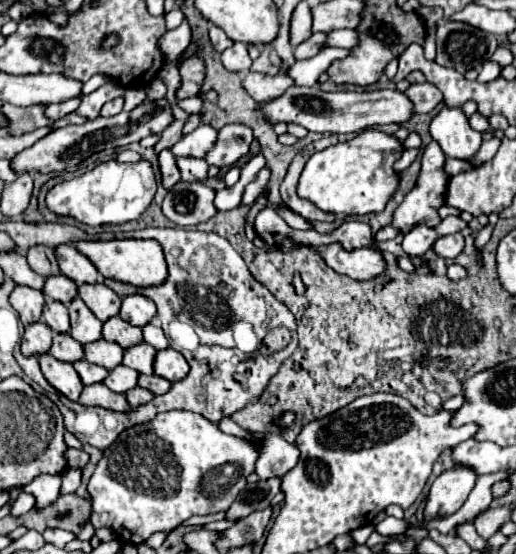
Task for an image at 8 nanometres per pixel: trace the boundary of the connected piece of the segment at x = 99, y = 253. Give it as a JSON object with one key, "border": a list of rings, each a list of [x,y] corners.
{"border":[[[110,240],[110,242],[82,242],[82,244],[74,244],[86,258],[92,260],[92,264],[98,268],[98,272],[104,278],[112,278],[118,282],[126,282],[138,288],[148,288],[148,286],[160,286],[166,282],[168,278],[168,266],[162,254],[162,246],[156,240]]]}

